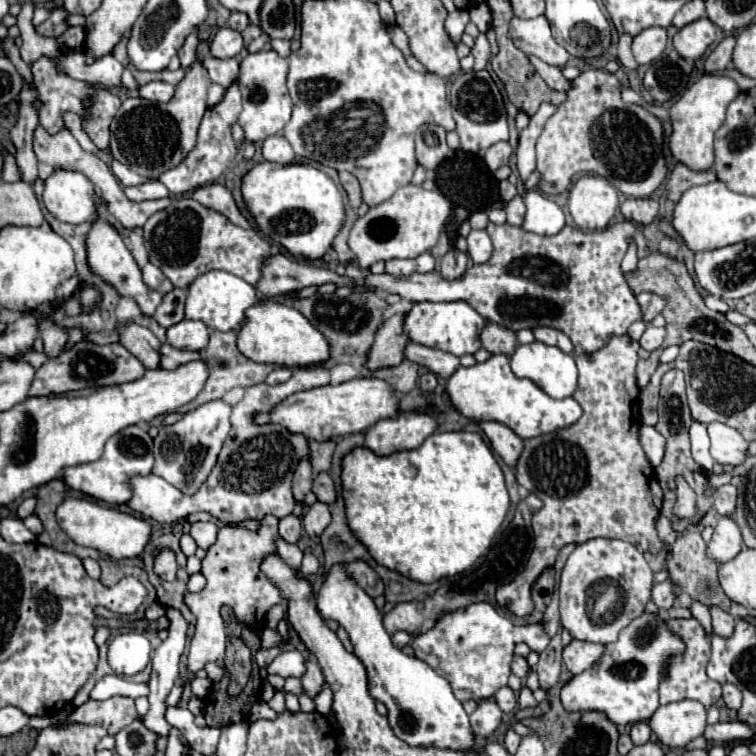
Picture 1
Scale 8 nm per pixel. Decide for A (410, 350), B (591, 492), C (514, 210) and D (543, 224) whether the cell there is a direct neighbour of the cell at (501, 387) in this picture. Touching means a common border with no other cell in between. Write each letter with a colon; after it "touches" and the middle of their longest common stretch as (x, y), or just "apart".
A: touches (451, 374)
B: touches (561, 428)
C: apart
D: apart

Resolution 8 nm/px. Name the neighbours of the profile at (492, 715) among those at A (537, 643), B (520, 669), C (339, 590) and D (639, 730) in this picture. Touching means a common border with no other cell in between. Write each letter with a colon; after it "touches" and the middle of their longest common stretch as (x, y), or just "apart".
A: touches (485, 698)
B: apart
C: touches (471, 728)
D: apart

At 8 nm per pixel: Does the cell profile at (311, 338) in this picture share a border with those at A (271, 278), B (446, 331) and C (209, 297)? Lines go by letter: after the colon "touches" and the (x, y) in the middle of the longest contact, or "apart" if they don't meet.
A: touches (272, 297)
B: apart
C: touches (244, 315)

